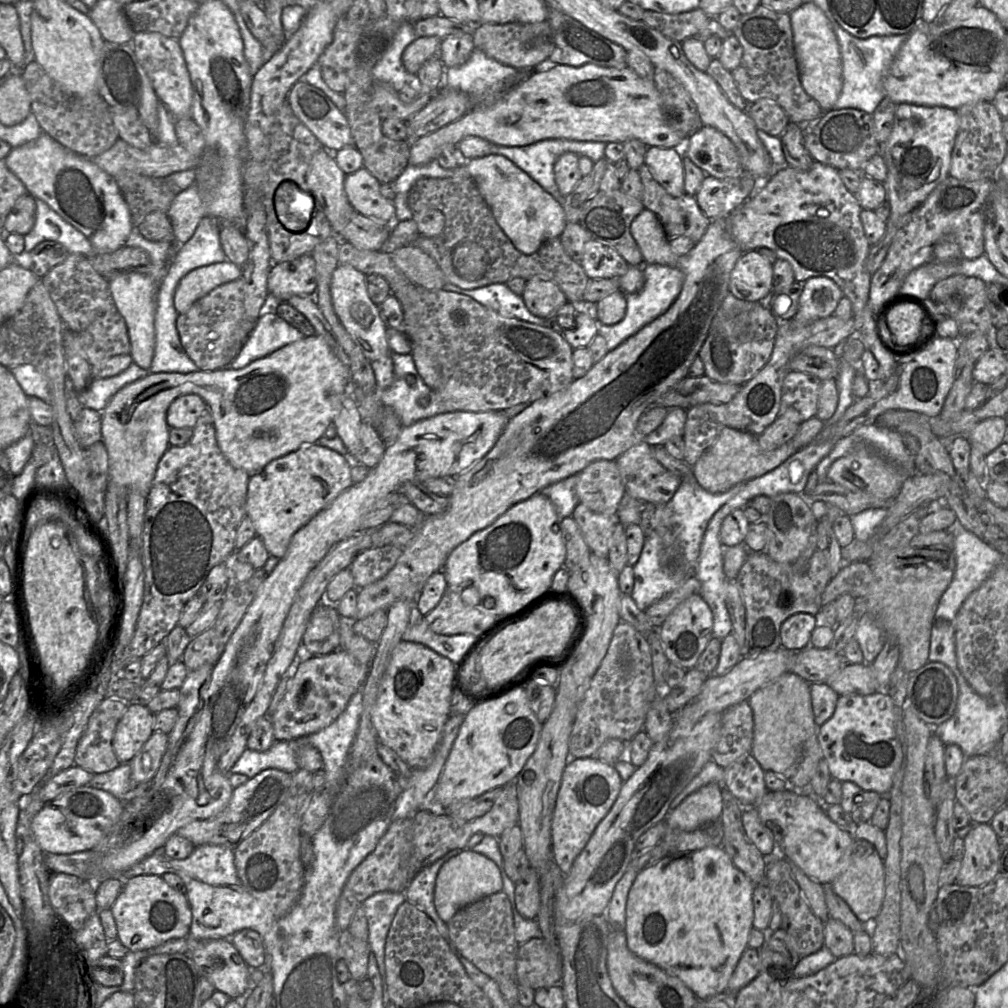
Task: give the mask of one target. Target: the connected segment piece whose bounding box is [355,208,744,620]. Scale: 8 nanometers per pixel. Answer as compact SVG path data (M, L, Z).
M646 208L632 222L631 234L640 248L644 265L667 265L683 272L684 281L676 300L665 313L608 351L584 376L574 379L566 388L531 403L511 417L492 449L456 477L454 489L449 496L448 510L443 514L426 516L418 527L412 528L415 531L414 537L402 549L394 567L383 578L358 589L355 620L366 618L379 609L388 610L400 599L415 602L428 578L442 571L449 554L474 533L494 523L509 508L551 484L580 473L596 460L615 461L641 438L637 433L641 414L653 401L687 377L689 367L698 357L718 309L730 293L730 274L744 252L726 231L725 220L711 221L700 241L683 256L673 251L670 238L659 218Z

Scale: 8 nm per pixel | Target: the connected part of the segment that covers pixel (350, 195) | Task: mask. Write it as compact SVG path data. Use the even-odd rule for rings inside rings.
M365 167L346 174L344 192L353 209L361 215L391 225L395 220L393 201L380 193L381 183Z

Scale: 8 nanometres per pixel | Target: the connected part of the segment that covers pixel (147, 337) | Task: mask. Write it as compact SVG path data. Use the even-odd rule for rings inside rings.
M129 272L107 278L115 308L125 320L130 341L130 354L134 363L148 370L155 350L154 317L158 285L146 273Z

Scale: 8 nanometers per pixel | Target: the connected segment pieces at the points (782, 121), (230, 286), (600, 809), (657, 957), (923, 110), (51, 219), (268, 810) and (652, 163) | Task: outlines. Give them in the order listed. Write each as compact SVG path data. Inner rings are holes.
M760 99L749 105L748 114L757 129L769 135L780 137L790 119L787 113L774 101Z
M242 276L222 284L198 299L190 309L178 315L176 328L181 344L201 371L213 371L228 367L238 356L246 339L241 327L244 317L245 284Z
M595 756L571 759L565 766L551 822L552 855L564 875L617 799L623 781L614 765Z
M711 846L665 856L655 865L639 871L630 888L626 905L625 924L628 948L637 956L659 966L667 973L680 978L695 993L698 999L708 999L722 994L727 991L729 980L735 972L743 953L749 947L748 941L754 920L754 889L755 884L734 865L731 857L721 846Z
M908 103L898 104L892 132L881 146L887 166L884 184L890 204L883 238L871 246L866 268L873 275L882 265L898 230L904 225L904 216L920 206L935 187L949 175L951 155L959 129L956 110L947 107L928 107Z
M35 199L35 202L35 224L31 231L24 235L24 252L26 254L46 240L62 244L69 253L84 256L95 253L89 240L80 231L66 222L43 200Z
M266 769L233 788L227 807L215 817L195 820L176 832L191 841L196 847L204 844L234 847L249 836L275 811L285 799L292 781L292 774L279 769Z
M647 148L645 164L655 179L673 197L685 194L683 154L680 148Z

